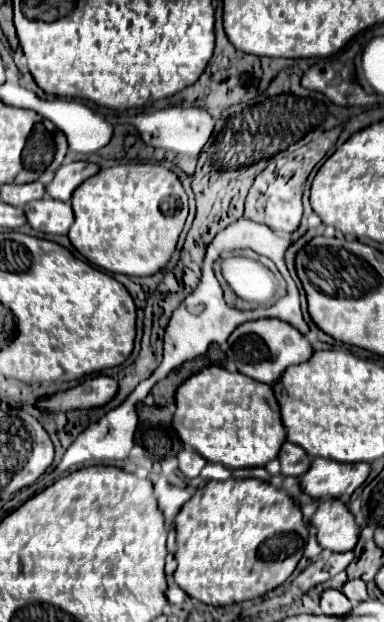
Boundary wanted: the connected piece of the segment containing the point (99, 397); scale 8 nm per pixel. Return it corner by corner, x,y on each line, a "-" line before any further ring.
98,375
82,381
78,387
50,395
38,405
46,411
72,411
72,409
92,409
108,403
118,393
118,381
108,375

